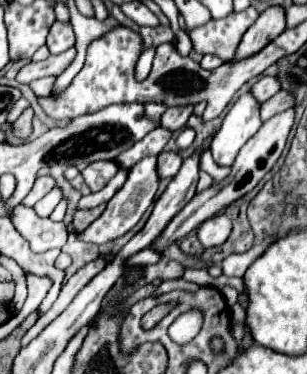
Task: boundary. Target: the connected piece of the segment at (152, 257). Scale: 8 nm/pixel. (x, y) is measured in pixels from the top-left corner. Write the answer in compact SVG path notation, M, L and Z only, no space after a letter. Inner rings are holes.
M152 247L140 251L138 255L132 255L126 263L132 265L132 263L140 263L140 265L150 265L150 263L158 263L162 259L162 255L158 255L158 251L154 251Z

